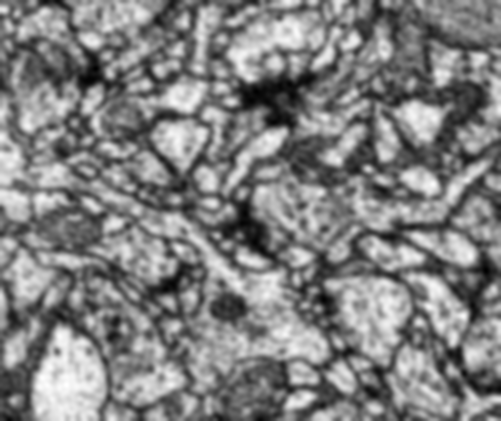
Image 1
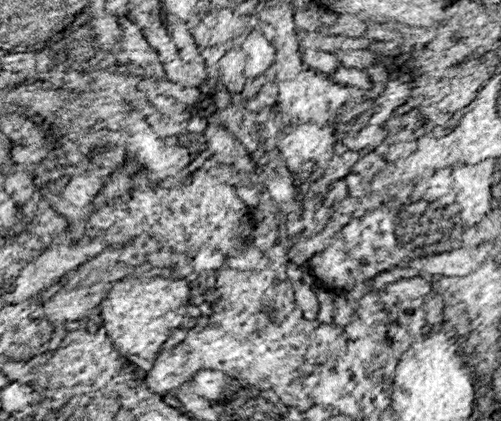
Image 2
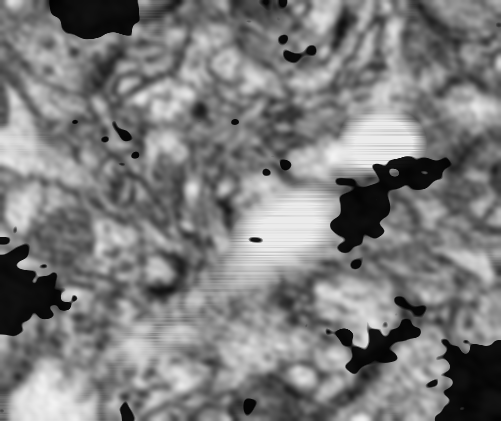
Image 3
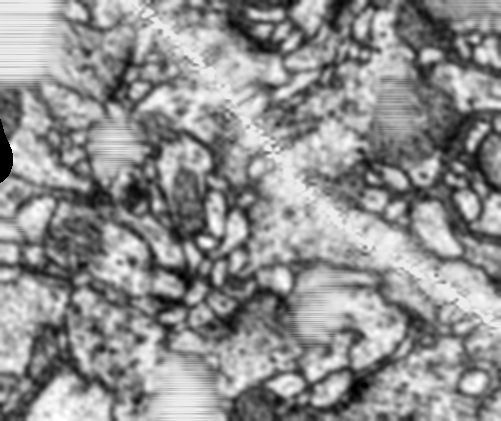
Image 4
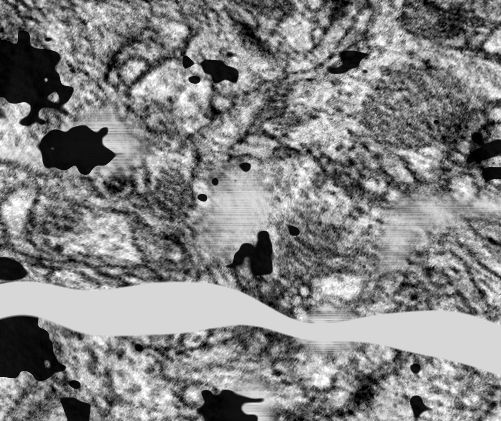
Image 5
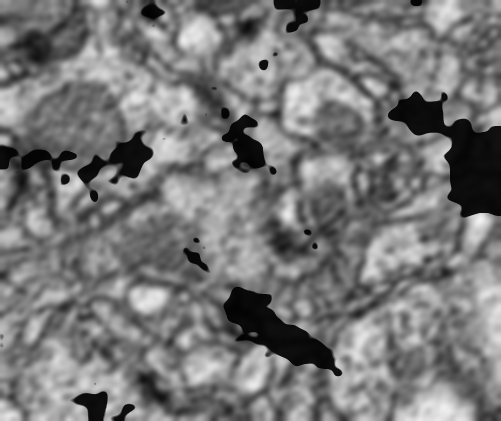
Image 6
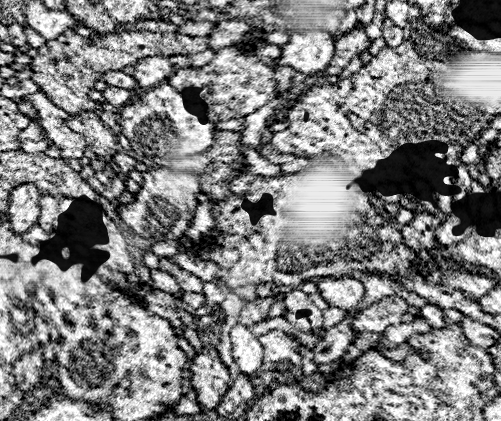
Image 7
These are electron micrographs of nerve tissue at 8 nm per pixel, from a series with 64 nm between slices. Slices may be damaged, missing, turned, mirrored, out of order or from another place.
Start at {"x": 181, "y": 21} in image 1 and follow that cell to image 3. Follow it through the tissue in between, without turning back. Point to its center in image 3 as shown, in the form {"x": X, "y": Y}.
{"x": 154, "y": 30}

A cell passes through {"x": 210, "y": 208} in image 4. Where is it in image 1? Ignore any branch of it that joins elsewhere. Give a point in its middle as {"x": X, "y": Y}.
{"x": 207, "y": 177}

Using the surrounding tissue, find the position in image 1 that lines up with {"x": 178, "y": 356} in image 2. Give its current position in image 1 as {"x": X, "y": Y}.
{"x": 326, "y": 352}

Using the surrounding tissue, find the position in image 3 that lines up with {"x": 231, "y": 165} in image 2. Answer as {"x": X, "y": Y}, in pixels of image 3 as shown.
{"x": 238, "y": 159}

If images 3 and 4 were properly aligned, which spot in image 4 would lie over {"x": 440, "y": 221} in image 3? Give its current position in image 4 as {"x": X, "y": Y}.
{"x": 434, "y": 221}

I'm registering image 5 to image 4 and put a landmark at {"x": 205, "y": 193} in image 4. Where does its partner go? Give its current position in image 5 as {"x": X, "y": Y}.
{"x": 190, "y": 176}

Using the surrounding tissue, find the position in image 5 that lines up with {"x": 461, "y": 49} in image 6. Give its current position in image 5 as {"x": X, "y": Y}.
{"x": 44, "y": 15}

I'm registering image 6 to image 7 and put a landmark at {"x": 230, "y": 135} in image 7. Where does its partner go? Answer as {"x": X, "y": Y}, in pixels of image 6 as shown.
{"x": 263, "y": 121}

